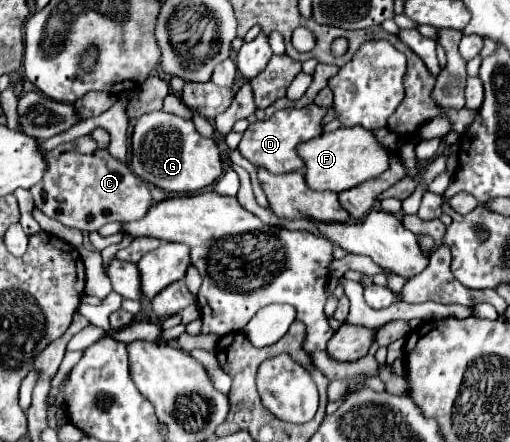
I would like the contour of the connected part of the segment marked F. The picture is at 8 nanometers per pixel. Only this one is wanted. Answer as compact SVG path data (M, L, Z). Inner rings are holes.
M350 126L350 128L338 128L334 132L324 132L322 136L316 136L312 140L300 144L298 154L306 162L306 182L312 190L332 190L332 192L350 190L370 178L380 176L390 166L390 150L378 142L378 138L374 136L372 130L364 130L364 126Z

